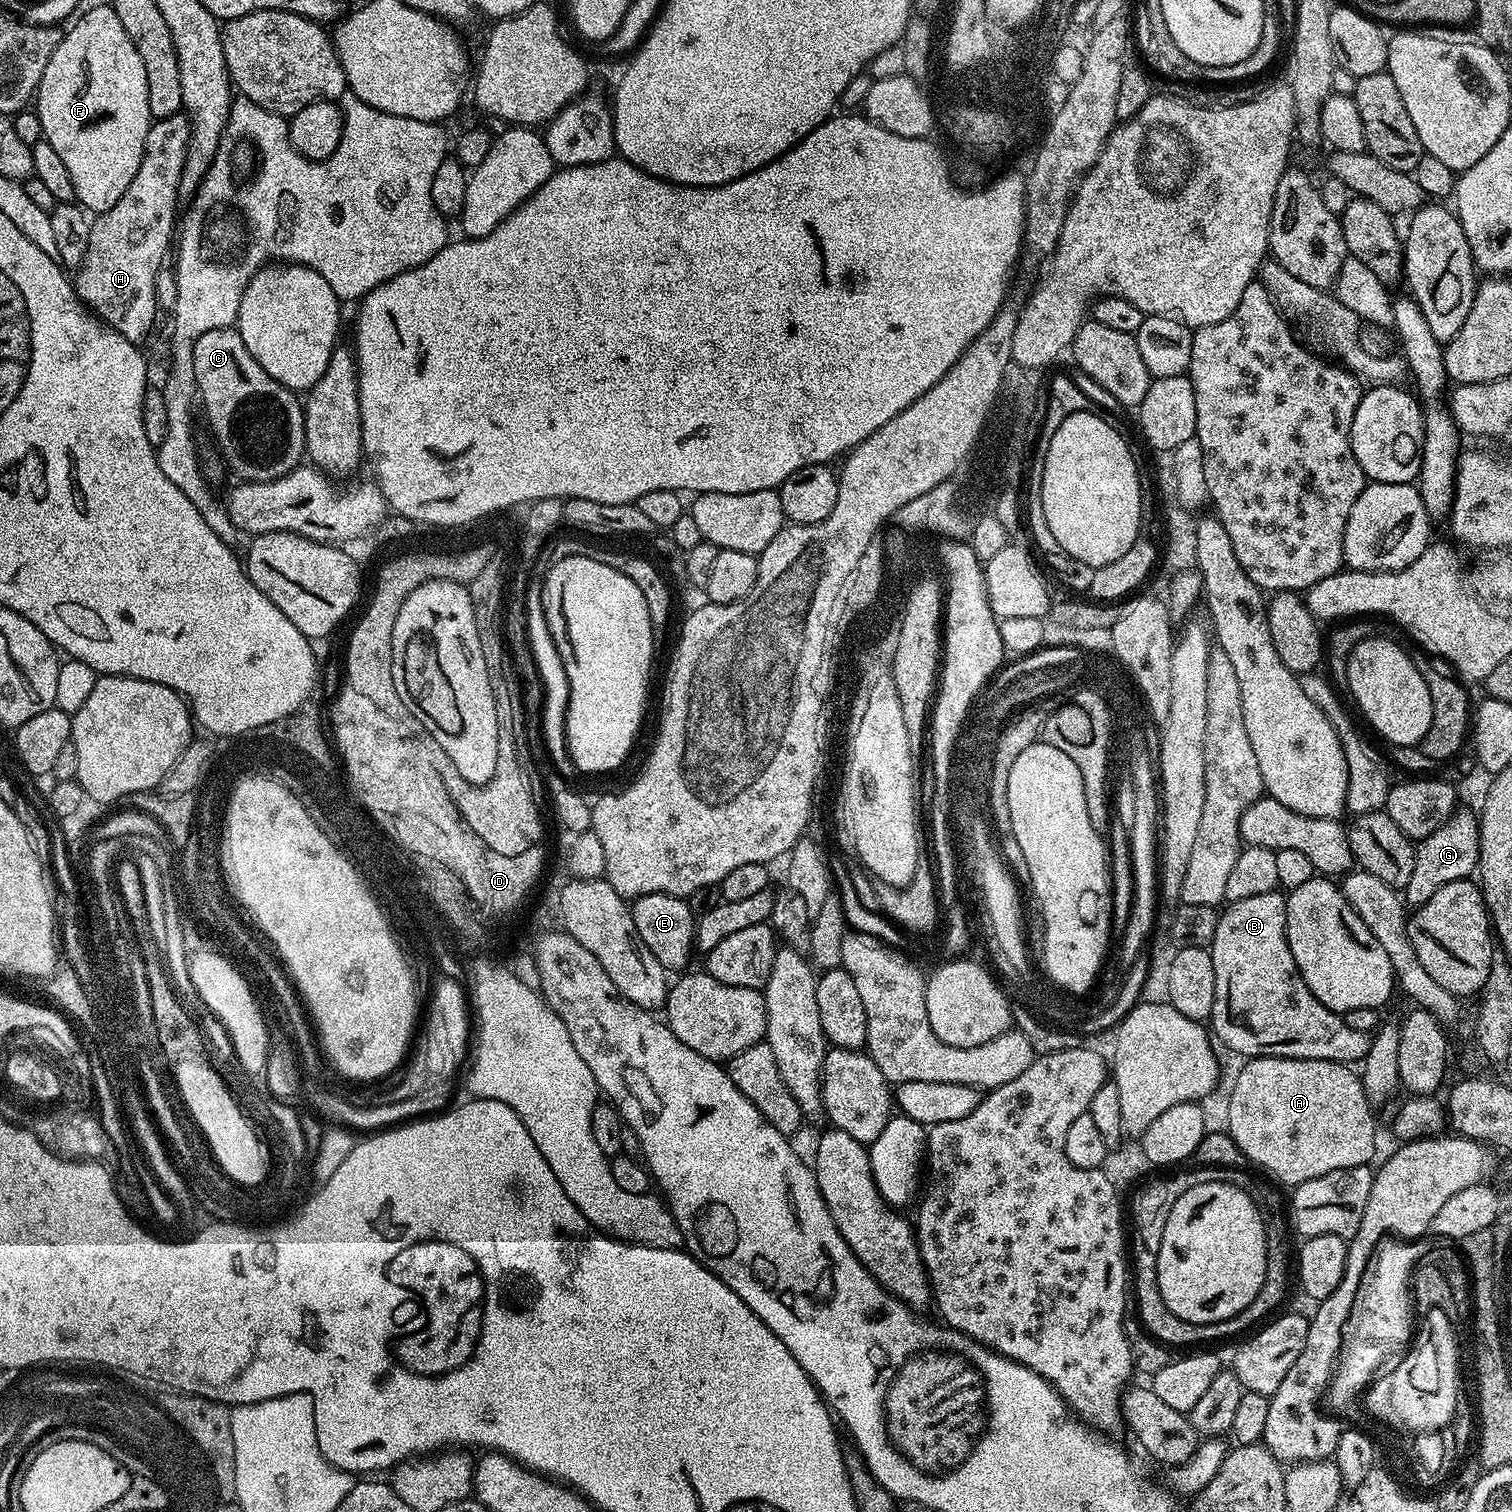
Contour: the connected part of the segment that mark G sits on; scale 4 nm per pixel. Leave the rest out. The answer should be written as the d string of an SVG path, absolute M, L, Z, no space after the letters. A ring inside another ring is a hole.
M1457 810L1448 817L1446 823L1438 826L1438 830L1434 830L1434 834L1416 844L1414 874L1410 874L1410 882L1402 890L1403 899L1412 906L1422 905L1437 890L1442 890L1446 882L1469 879L1477 871L1479 863L1480 825L1477 813Z

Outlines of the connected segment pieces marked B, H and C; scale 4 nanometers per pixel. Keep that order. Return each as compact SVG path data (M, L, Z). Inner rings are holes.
M1277 890L1254 894L1254 898L1231 901L1220 912L1218 930L1210 949L1214 962L1211 1031L1217 1041L1220 1039L1232 1052L1241 1052L1244 1058L1281 1056L1295 1060L1333 1060L1335 1064L1355 1065L1355 1060L1356 1063L1363 1061L1370 1050L1372 1036L1362 1029L1351 1028L1341 1013L1325 1006L1313 994L1310 986L1306 986L1294 962L1294 954L1290 954L1286 926L1287 905L1285 893Z
M184 114L153 120L146 134L146 146L142 162L138 166L138 174L134 174L130 186L126 186L126 194L122 194L122 198L118 198L118 202L114 202L110 210L99 213L91 221L90 246L86 250L86 258L74 272L77 296L109 328L113 328L122 338L133 342L146 339L152 323L156 320L156 279L160 276L164 255L167 252L169 255L170 245L174 240L174 229L178 224L176 200L181 199L180 179L182 166L186 162L191 129L188 117Z
M235 327L206 330L192 341L192 361L194 362L192 377L196 379L198 400L204 403L204 412L208 422L216 431L216 440L220 443L220 452L224 460L240 475L241 481L266 483L290 474L302 464L306 456L304 447L304 410L302 400L291 388L282 386L258 362L254 362L254 354L246 350L246 342L242 342L240 333Z

